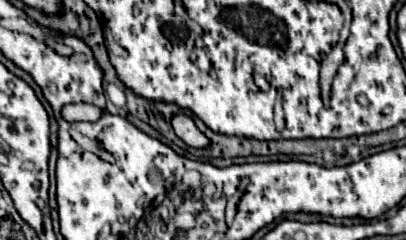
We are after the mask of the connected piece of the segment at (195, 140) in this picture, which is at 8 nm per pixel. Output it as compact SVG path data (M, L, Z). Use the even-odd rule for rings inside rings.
M178 114L172 118L172 126L174 126L176 136L180 140L184 140L188 146L192 146L192 148L208 148L210 146L210 140L196 128L192 118Z

